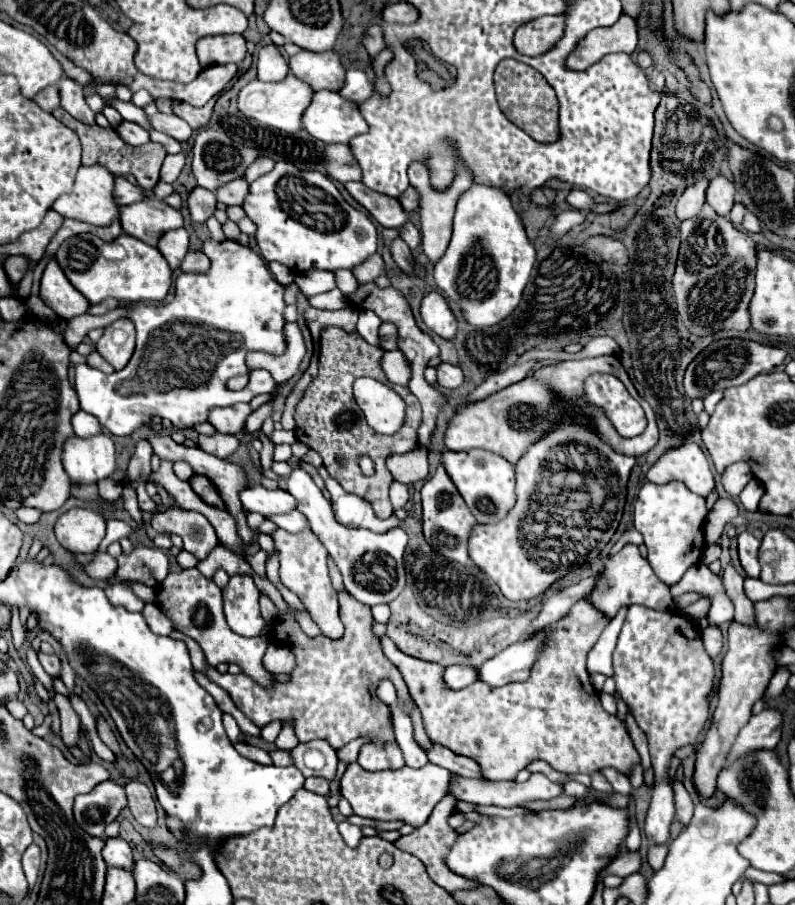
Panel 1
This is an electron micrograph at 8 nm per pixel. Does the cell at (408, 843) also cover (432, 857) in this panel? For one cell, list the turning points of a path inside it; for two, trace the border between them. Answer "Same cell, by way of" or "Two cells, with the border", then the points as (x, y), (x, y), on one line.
Same cell, by way of (423, 845)

